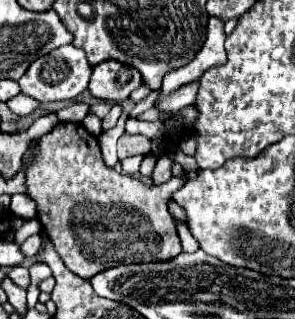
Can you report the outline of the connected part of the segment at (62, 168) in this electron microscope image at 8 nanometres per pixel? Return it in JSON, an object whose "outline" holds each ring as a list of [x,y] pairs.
{"outline":[[[57,123],[53,131],[35,139],[29,147],[31,161],[25,169],[27,195],[37,203],[37,219],[53,241],[55,251],[63,263],[79,277],[91,279],[99,271],[117,267],[121,263],[143,263],[143,261],[163,261],[181,253],[181,243],[175,231],[175,221],[167,211],[167,201],[187,179],[183,171],[181,177],[173,175],[163,185],[147,187],[137,177],[123,175],[107,167],[101,155],[97,137],[93,137],[81,123]]]}

